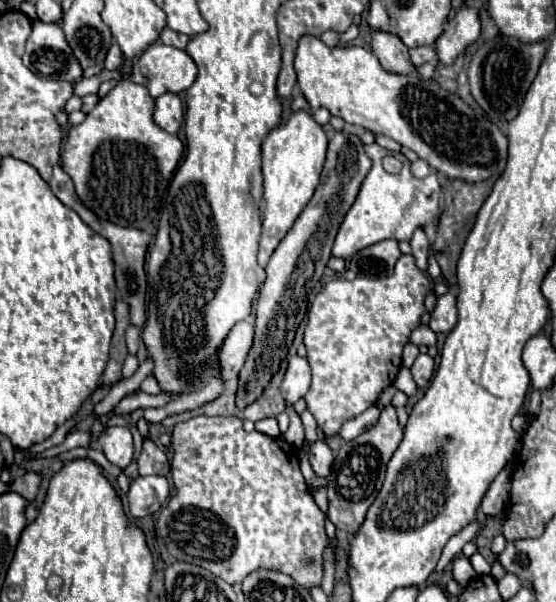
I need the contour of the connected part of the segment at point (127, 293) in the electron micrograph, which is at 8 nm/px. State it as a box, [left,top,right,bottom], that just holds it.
[49,165,151,327]

